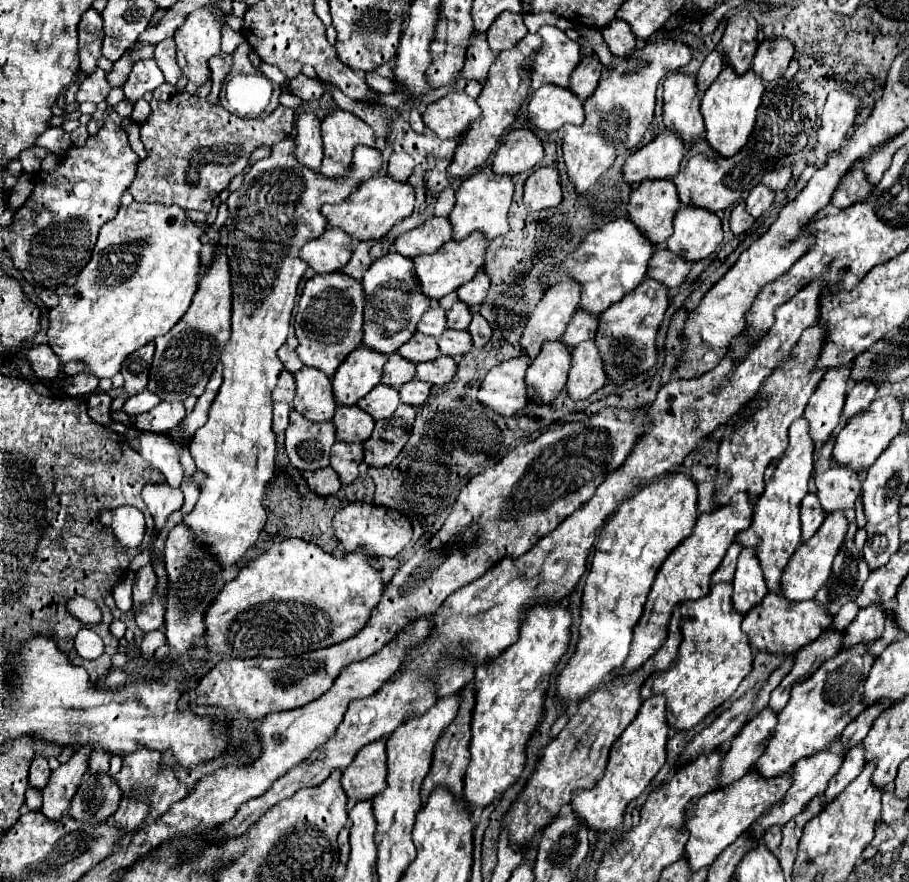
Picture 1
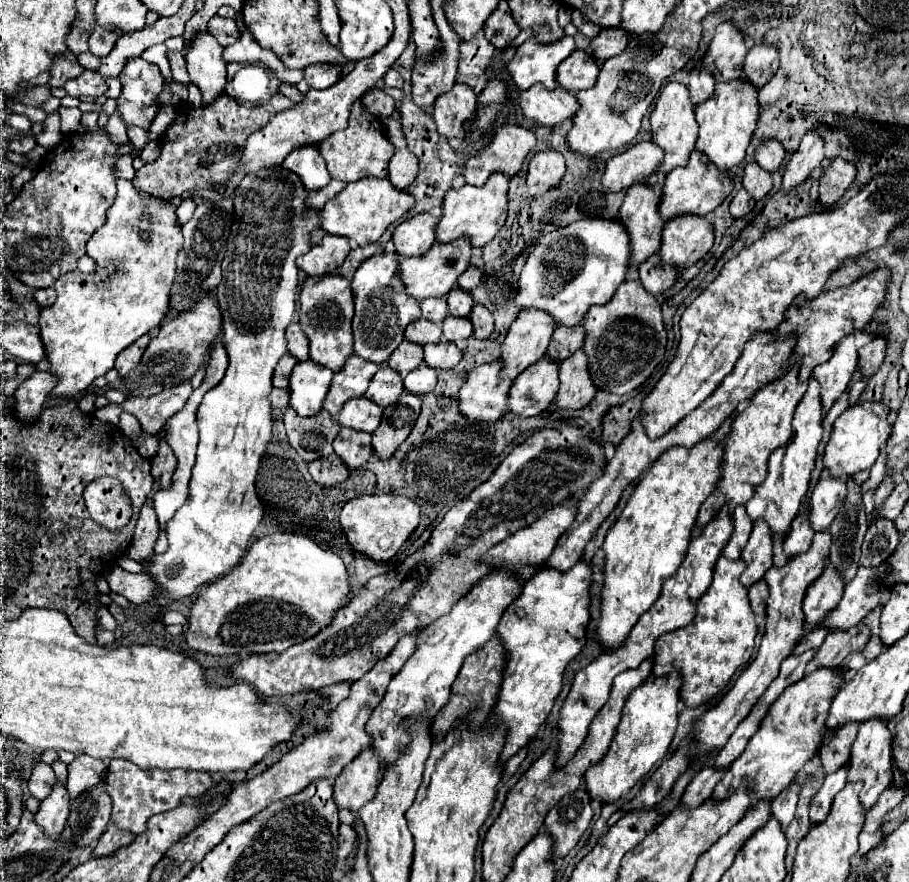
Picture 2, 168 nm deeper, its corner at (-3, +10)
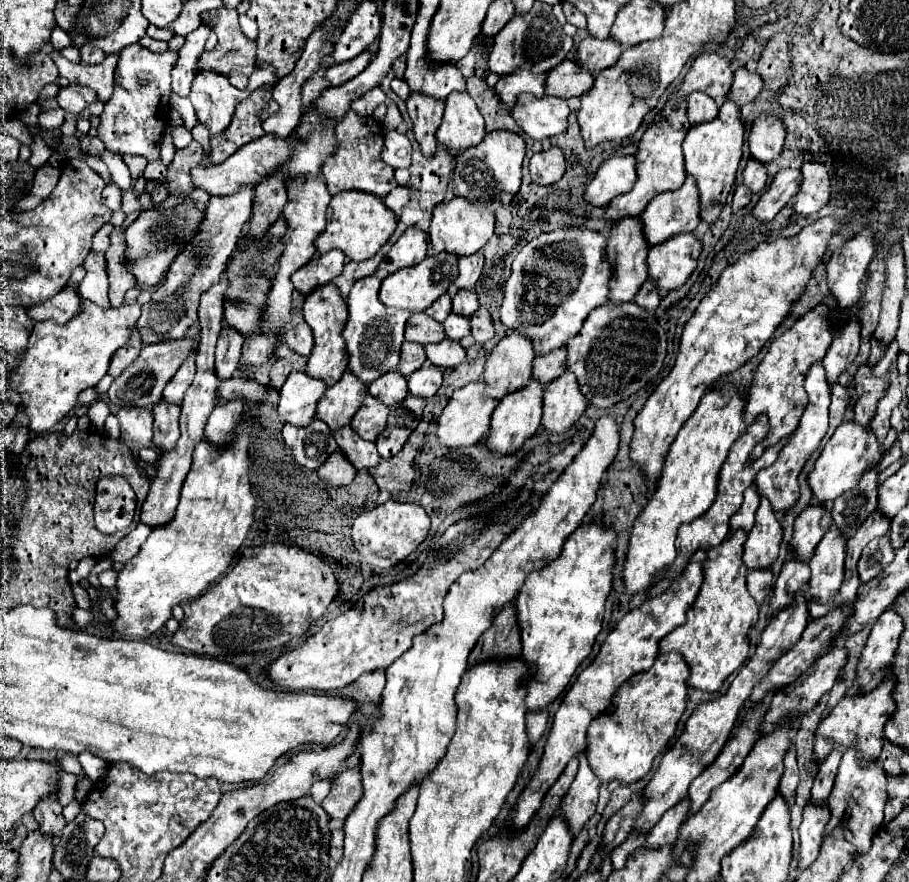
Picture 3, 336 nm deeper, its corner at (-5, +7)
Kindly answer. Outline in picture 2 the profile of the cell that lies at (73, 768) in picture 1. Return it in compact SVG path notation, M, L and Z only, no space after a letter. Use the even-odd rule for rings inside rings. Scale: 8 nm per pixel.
M55 782L51 788L51 794L41 800L39 812L35 814L35 822L47 832L47 834L61 834L65 828L67 816L69 816L69 792L61 782Z

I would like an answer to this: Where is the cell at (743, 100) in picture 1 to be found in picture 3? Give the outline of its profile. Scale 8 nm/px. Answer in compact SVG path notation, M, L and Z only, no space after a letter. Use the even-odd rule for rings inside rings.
M725 101L715 121L703 123L699 127L691 127L683 141L685 173L695 177L695 183L699 189L699 217L707 225L713 225L719 219L719 213L733 187L735 171L741 161L743 133L745 133L745 127L739 117L739 107L731 101Z

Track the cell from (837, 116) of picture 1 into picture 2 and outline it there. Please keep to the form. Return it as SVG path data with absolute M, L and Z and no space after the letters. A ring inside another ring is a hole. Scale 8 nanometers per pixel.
M815 124L815 128L803 136L801 146L783 170L783 190L789 190L803 182L813 172L813 168L821 164L823 156L825 140L821 138L821 124Z

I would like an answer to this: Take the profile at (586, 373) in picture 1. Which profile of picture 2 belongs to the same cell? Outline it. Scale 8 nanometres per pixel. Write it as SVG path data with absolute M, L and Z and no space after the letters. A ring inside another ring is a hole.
M583 350L573 352L569 358L565 358L559 364L559 380L561 388L555 404L563 410L585 408L597 392L589 376L589 360Z

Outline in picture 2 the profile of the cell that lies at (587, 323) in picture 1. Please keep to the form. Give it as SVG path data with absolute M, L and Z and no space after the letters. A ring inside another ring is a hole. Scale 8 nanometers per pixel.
M577 324L573 328L557 326L555 334L553 334L553 340L549 344L547 356L551 356L553 360L565 360L565 358L569 358L569 354L583 348L583 340L585 340L583 324Z

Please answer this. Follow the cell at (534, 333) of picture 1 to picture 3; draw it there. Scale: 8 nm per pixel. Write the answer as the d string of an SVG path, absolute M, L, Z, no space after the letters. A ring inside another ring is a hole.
M509 331L487 357L483 371L483 381L487 383L485 395L491 399L503 399L513 391L523 389L527 381L531 381L533 359L531 341Z

